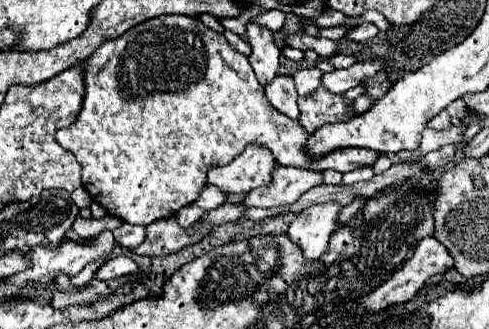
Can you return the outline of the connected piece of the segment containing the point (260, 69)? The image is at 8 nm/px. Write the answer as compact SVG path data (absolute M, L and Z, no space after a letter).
M253 21L247 23L247 37L253 49L253 53L249 55L249 63L255 69L259 83L267 85L277 75L281 49L273 41L273 31L269 31L265 25L257 25Z

